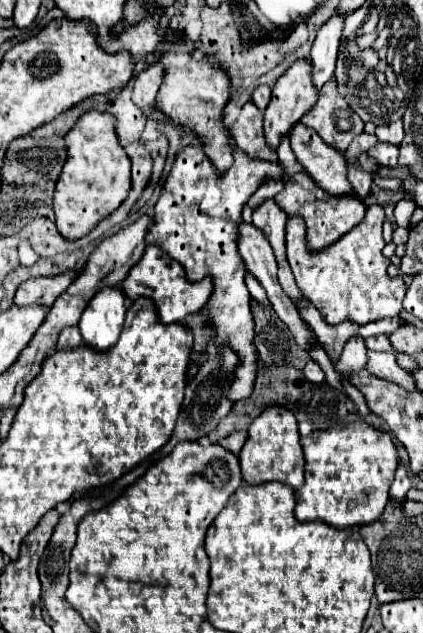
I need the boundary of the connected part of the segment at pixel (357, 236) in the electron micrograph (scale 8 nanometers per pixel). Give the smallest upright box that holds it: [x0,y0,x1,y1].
[287,205,407,325]

